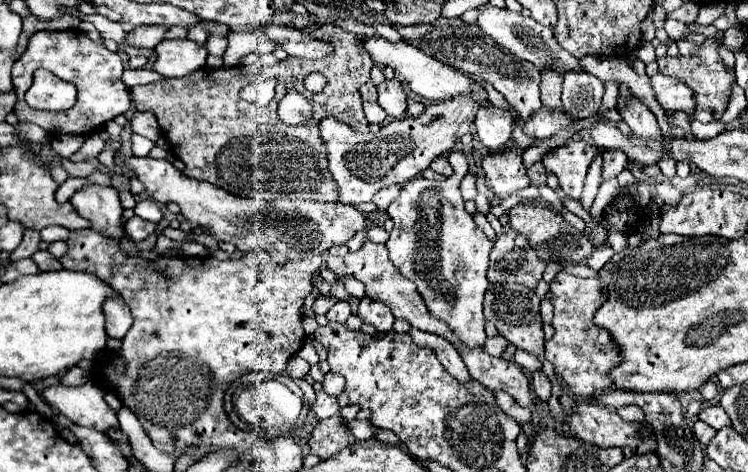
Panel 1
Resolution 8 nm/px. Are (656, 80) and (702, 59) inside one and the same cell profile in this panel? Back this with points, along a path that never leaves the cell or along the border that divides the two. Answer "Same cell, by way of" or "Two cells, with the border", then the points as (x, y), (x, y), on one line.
Two cells, with the border (659, 72), (682, 79), (694, 92), (695, 109), (693, 113), (688, 114)

